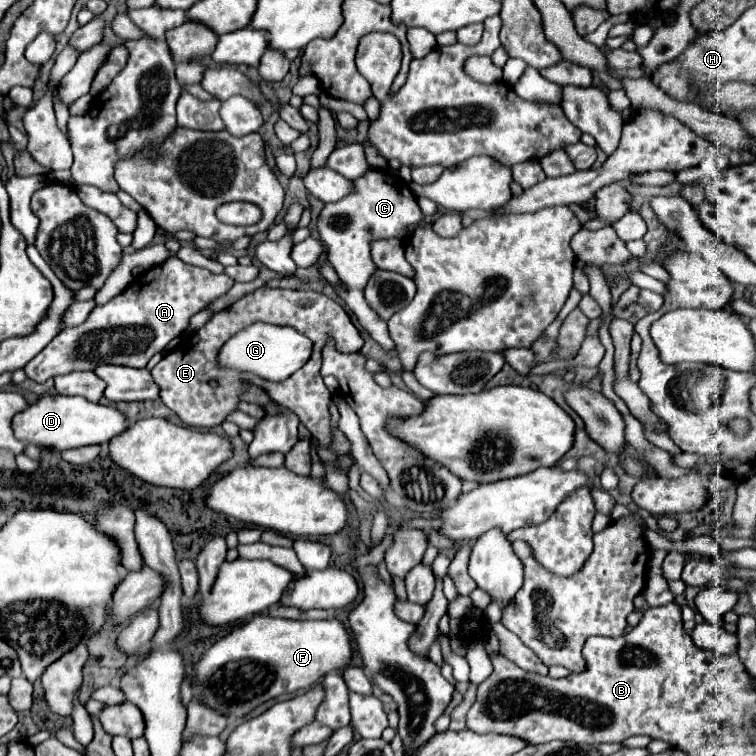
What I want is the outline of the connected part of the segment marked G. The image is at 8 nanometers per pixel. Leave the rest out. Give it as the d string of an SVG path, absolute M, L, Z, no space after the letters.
M256 322L250 324L248 328L242 328L240 332L236 332L236 336L230 336L226 344L222 344L218 352L218 364L238 372L254 374L266 382L284 382L288 380L288 376L292 376L308 362L310 352L312 342L294 328Z

